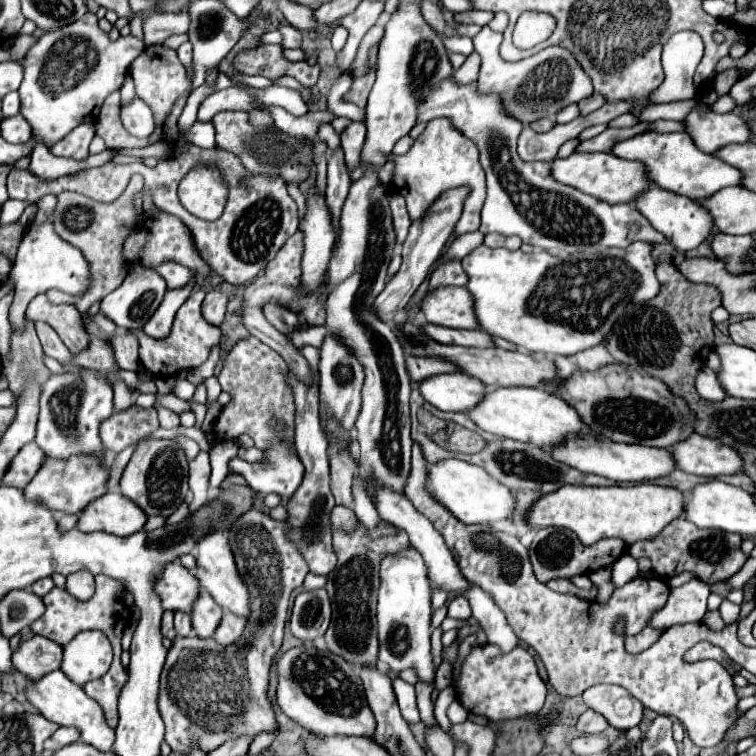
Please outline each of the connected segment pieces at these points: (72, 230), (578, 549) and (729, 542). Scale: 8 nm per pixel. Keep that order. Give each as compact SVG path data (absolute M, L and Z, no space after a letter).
M140 175L132 176L130 185L126 191L120 195L120 199L112 203L100 203L94 199L88 199L86 195L64 191L58 195L58 205L52 215L52 223L56 233L68 241L70 245L78 247L84 257L90 263L92 269L92 287L84 297L68 297L62 291L48 291L48 299L52 303L72 303L78 307L78 311L88 311L94 303L102 301L110 291L114 291L128 275L128 261L124 257L124 241L136 231L140 217L134 207L134 195L140 193L144 186L143 177Z
M542 527L530 545L530 561L534 567L536 579L546 583L558 577L570 579L574 575L588 575L602 567L610 567L620 559L624 551L626 551L626 543L620 539L604 539L586 547L580 543L576 533L570 533L564 527Z
M676 519L670 523L656 539L650 541L638 541L634 543L628 553L634 559L650 559L652 561L652 571L662 577L670 579L682 571L692 571L696 573L702 581L724 581L730 579L734 573L742 569L746 563L746 555L740 549L742 537L736 533L726 533L720 529L700 529L694 523L688 523L688 519Z

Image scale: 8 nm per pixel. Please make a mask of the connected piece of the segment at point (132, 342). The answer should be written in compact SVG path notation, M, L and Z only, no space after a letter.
M120 331L120 333L116 333L112 345L114 345L118 365L122 369L136 371L138 369L138 343L136 343L136 337L130 337L130 335L126 335L126 331Z

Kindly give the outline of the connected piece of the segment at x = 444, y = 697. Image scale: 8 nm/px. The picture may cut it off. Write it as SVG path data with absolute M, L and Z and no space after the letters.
M448 686L440 691L434 706L434 714L438 724L449 735L452 723L448 719L446 711L455 698L456 698L455 690L453 689L452 686Z

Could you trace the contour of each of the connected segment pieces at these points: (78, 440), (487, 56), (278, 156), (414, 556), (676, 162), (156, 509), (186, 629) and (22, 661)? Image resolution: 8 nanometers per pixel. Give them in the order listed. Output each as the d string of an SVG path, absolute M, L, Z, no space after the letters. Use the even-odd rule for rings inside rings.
M84 369L80 375L64 373L50 375L44 385L40 399L40 419L36 443L52 459L68 459L72 455L104 455L100 443L100 423L114 413L112 407L112 385L106 383L104 375L98 371Z
M482 27L482 31L472 39L474 49L482 57L482 69L478 77L478 91L480 93L500 93L500 101L504 103L504 111L514 119L520 119L524 125L530 125L536 119L554 119L556 113L580 99L592 95L592 81L582 71L578 61L562 47L548 47L528 59L518 63L508 63L500 57L499 48L503 34L492 31L490 27ZM532 103L532 105L528 105ZM546 103L546 105L534 105Z
M224 111L214 115L212 123L216 129L216 145L228 153L238 155L244 169L252 175L272 175L272 177L282 177L286 183L292 183L292 181L304 183L308 177L316 173L314 141L294 139L276 127L268 127L268 129L252 127L248 121L248 113Z
M410 545L400 555L386 555L380 563L380 589L378 589L378 659L388 663L396 673L414 667L420 681L434 679L434 665L430 655L430 619L432 619L432 589L428 585L428 573L424 559Z
M642 133L628 141L616 143L612 153L622 159L638 159L646 165L648 177L662 189L674 191L678 195L702 201L714 195L716 191L730 187L730 185L742 185L742 171L724 163L712 153L704 153L696 147L692 137L688 133Z
M144 439L128 461L120 491L144 509L146 515L172 515L188 495L188 459L174 439Z
M176 611L174 613L174 625L176 625L176 633L180 637L188 637L190 631L192 631L192 623L190 623L190 615L182 613L182 611Z
M34 635L20 643L14 651L14 667L30 681L42 679L46 673L60 667L62 647L46 637Z

